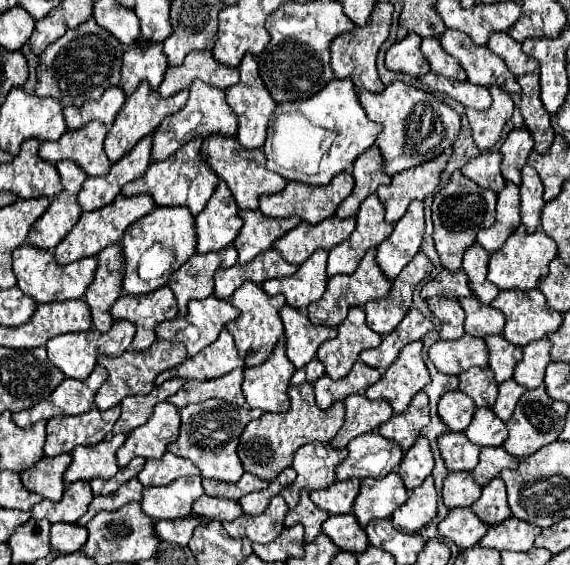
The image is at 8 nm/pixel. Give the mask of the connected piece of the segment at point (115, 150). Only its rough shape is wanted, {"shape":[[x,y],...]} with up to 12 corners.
{"shape":[[146,83],[126,99],[106,135],[116,163],[182,109],[188,89],[164,99]]}

